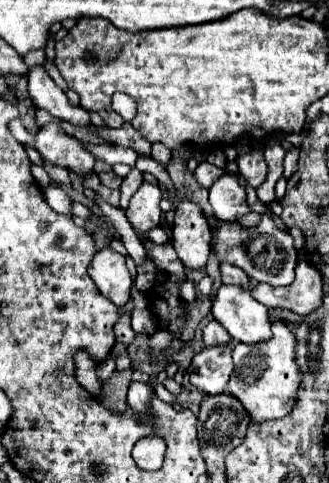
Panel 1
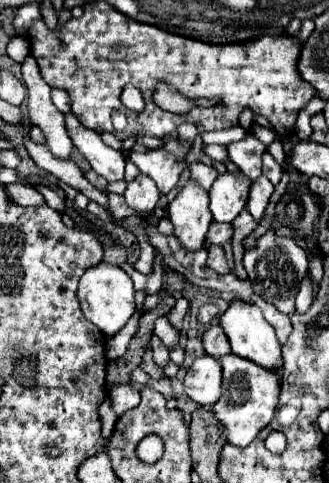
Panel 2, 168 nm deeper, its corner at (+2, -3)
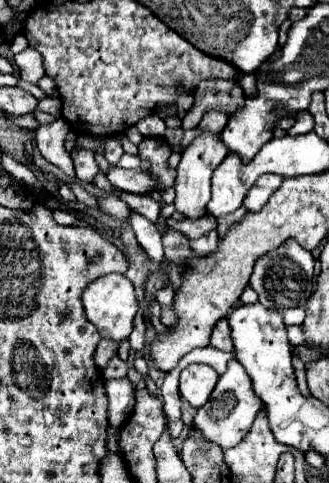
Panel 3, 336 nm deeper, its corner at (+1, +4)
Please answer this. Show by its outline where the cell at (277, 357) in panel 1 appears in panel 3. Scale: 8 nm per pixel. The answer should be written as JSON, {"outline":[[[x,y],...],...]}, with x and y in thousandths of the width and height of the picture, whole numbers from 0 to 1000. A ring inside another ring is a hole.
{"outline":[[[702,741],[684,774],[666,778],[666,791],[660,791],[641,824],[629,828],[623,841],[611,841],[599,849],[587,882],[605,886],[623,899],[623,907],[635,907],[641,915],[660,915],[672,928],[702,928],[745,907],[745,899],[763,890],[769,870],[793,845],[799,845],[799,832],[793,832],[793,824],[781,824],[781,816],[769,807],[763,778],[751,774],[751,766],[739,762],[739,754],[720,741]]]}

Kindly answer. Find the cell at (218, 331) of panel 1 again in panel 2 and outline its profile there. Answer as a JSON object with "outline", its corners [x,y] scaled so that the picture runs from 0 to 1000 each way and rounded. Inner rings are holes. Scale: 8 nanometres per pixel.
{"outline":[[[644,673],[644,677],[620,689],[614,710],[620,710],[626,735],[638,735],[638,739],[669,743],[669,739],[681,739],[681,735],[699,731],[699,710],[693,710],[687,689],[675,685],[669,673]]]}

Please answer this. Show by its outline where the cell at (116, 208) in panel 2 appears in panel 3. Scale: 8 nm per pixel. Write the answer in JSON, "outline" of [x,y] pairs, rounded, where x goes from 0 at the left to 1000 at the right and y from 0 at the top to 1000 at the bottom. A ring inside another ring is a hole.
{"outline":[[[368,398],[368,414],[380,414],[392,422],[398,435],[422,439],[429,447],[441,447],[447,455],[471,460],[477,447],[483,447],[483,435],[489,435],[489,422],[477,422],[459,406],[429,406],[429,402],[386,402],[386,398]]]}

